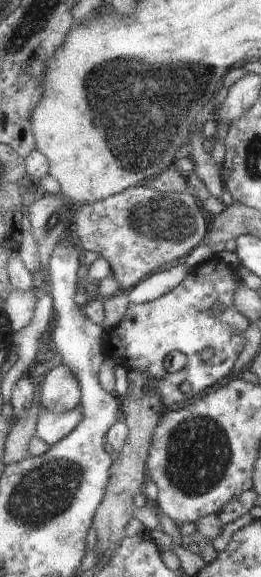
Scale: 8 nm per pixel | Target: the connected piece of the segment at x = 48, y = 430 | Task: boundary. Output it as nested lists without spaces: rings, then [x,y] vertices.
[[[83,404],[69,413],[53,413],[43,407],[39,415],[38,436],[47,441],[51,447],[55,447],[61,440],[71,435],[83,423],[83,419],[85,419]]]

